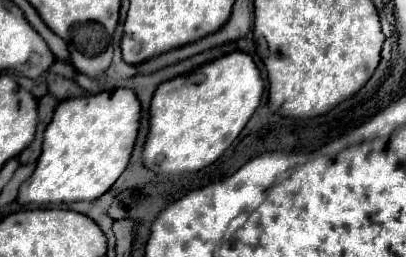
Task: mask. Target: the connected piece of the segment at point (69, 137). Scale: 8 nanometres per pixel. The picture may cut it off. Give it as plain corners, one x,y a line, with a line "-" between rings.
126,88
60,102
44,132
36,170
22,182
16,202
42,208
46,204
98,200
126,168
138,134
138,120
140,102
136,94

